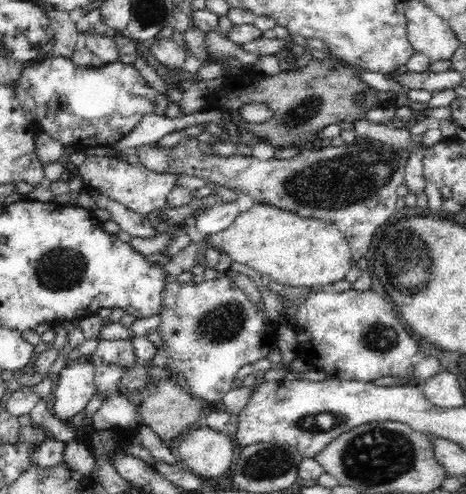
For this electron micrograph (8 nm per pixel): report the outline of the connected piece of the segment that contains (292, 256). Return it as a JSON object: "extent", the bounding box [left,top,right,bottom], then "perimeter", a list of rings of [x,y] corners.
{"extent":[161,202,352,287],"perimeter":[[[267,202],[253,204],[247,212],[240,213],[225,230],[206,235],[197,243],[191,242],[172,255],[170,261],[161,266],[167,276],[177,276],[194,267],[197,252],[202,246],[218,249],[228,254],[233,264],[287,286],[327,287],[343,280],[352,266],[350,244],[337,226],[313,218],[302,218],[274,208]]]}

